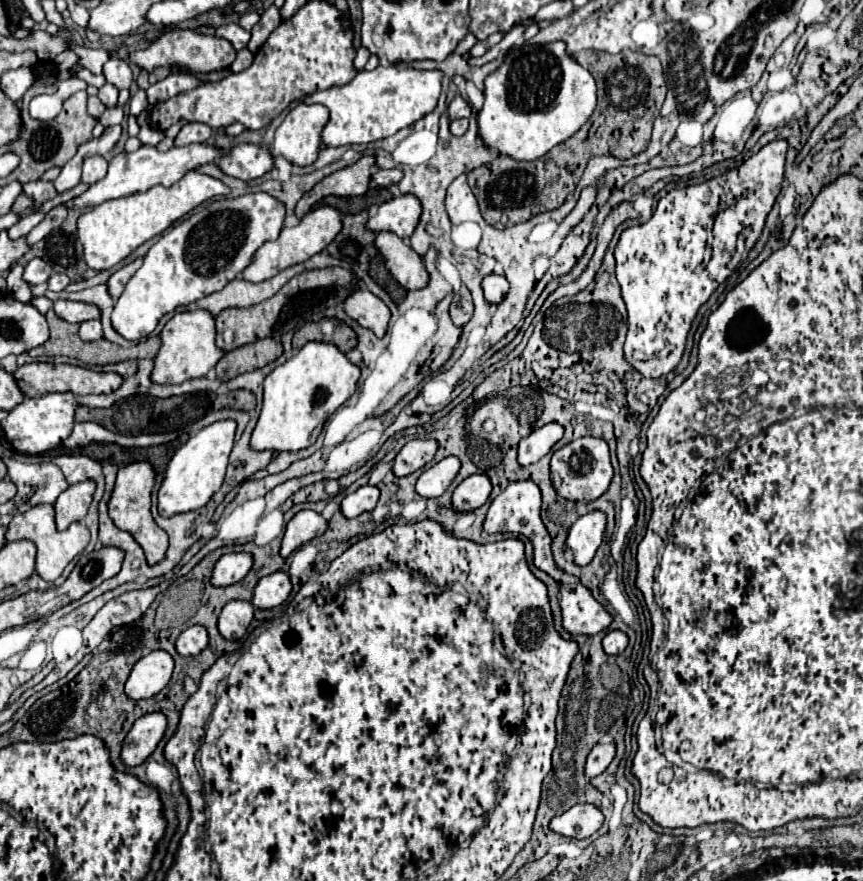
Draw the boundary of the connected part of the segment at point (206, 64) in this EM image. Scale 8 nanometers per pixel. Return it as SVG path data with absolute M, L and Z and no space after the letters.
M171 30L171 32L165 32L159 40L155 40L147 50L133 52L129 60L147 72L151 72L153 68L171 66L171 64L181 64L195 72L211 72L211 70L231 66L231 62L235 60L235 54L237 52L233 50L233 46L223 38L201 34L197 30Z

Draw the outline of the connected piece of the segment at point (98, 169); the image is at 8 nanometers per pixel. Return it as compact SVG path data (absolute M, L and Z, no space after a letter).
M91 156L83 164L83 178L81 182L85 184L95 184L103 180L107 174L107 160L103 156Z

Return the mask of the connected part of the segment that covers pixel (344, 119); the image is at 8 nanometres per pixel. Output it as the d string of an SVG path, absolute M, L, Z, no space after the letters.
M377 66L367 72L361 70L349 84L321 90L319 94L305 96L307 104L323 104L329 108L331 118L323 130L323 142L327 146L351 146L367 144L379 138L387 138L397 130L411 126L425 114L433 112L441 94L443 72L439 70L415 70L399 66Z

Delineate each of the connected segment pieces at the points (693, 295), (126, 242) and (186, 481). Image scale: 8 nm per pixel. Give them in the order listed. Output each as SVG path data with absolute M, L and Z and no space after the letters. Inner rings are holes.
M773 140L735 170L715 176L699 186L687 186L681 190L667 192L659 200L649 222L641 226L629 226L621 232L619 242L615 246L615 262L617 262L615 276L629 312L625 358L645 378L661 378L663 374L669 374L677 368L685 350L687 334L699 308L709 300L709 296L717 290L717 286L725 282L725 278L743 262L743 256L751 250L747 246L751 244L749 236L753 236L753 240L761 236L767 214L771 212L781 192L787 148L789 148L787 140ZM709 232L713 234L713 244L711 258L705 264Z
M191 170L169 188L153 186L147 192L137 192L125 198L107 200L91 210L85 210L77 226L79 226L79 240L85 248L87 266L97 272L113 268L115 264L125 260L135 248L139 248L143 242L165 232L175 220L183 218L201 202L215 196L229 196L229 194L231 194L229 186L225 186L221 180Z
M221 420L221 422L215 422L215 424L199 430L173 454L173 458L167 464L165 478L163 478L163 484L157 494L157 498L159 498L157 508L163 518L197 510L211 500L211 496L223 484L225 470L227 470L227 458L233 448L233 436L235 436L235 422Z

